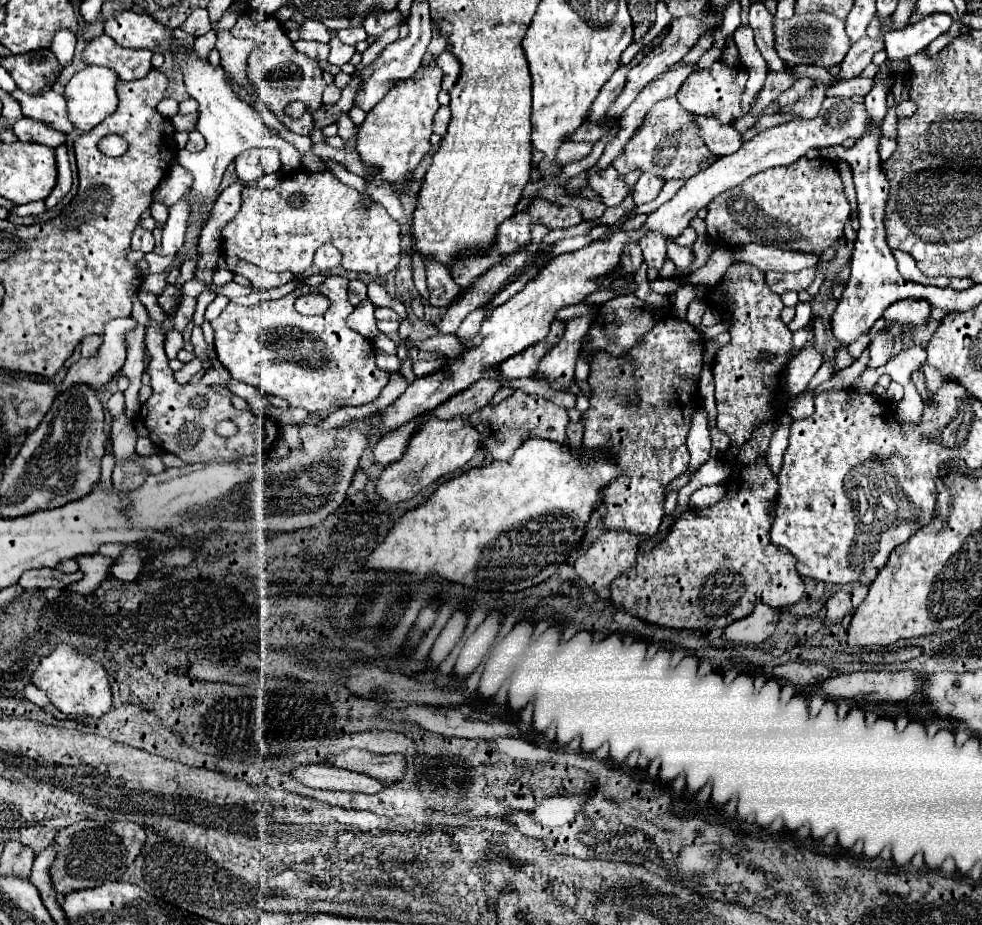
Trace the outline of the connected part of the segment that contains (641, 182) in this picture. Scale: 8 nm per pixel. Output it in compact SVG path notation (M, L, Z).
M643 173L633 186L633 200L636 206L652 202L658 196L665 181L651 173Z

